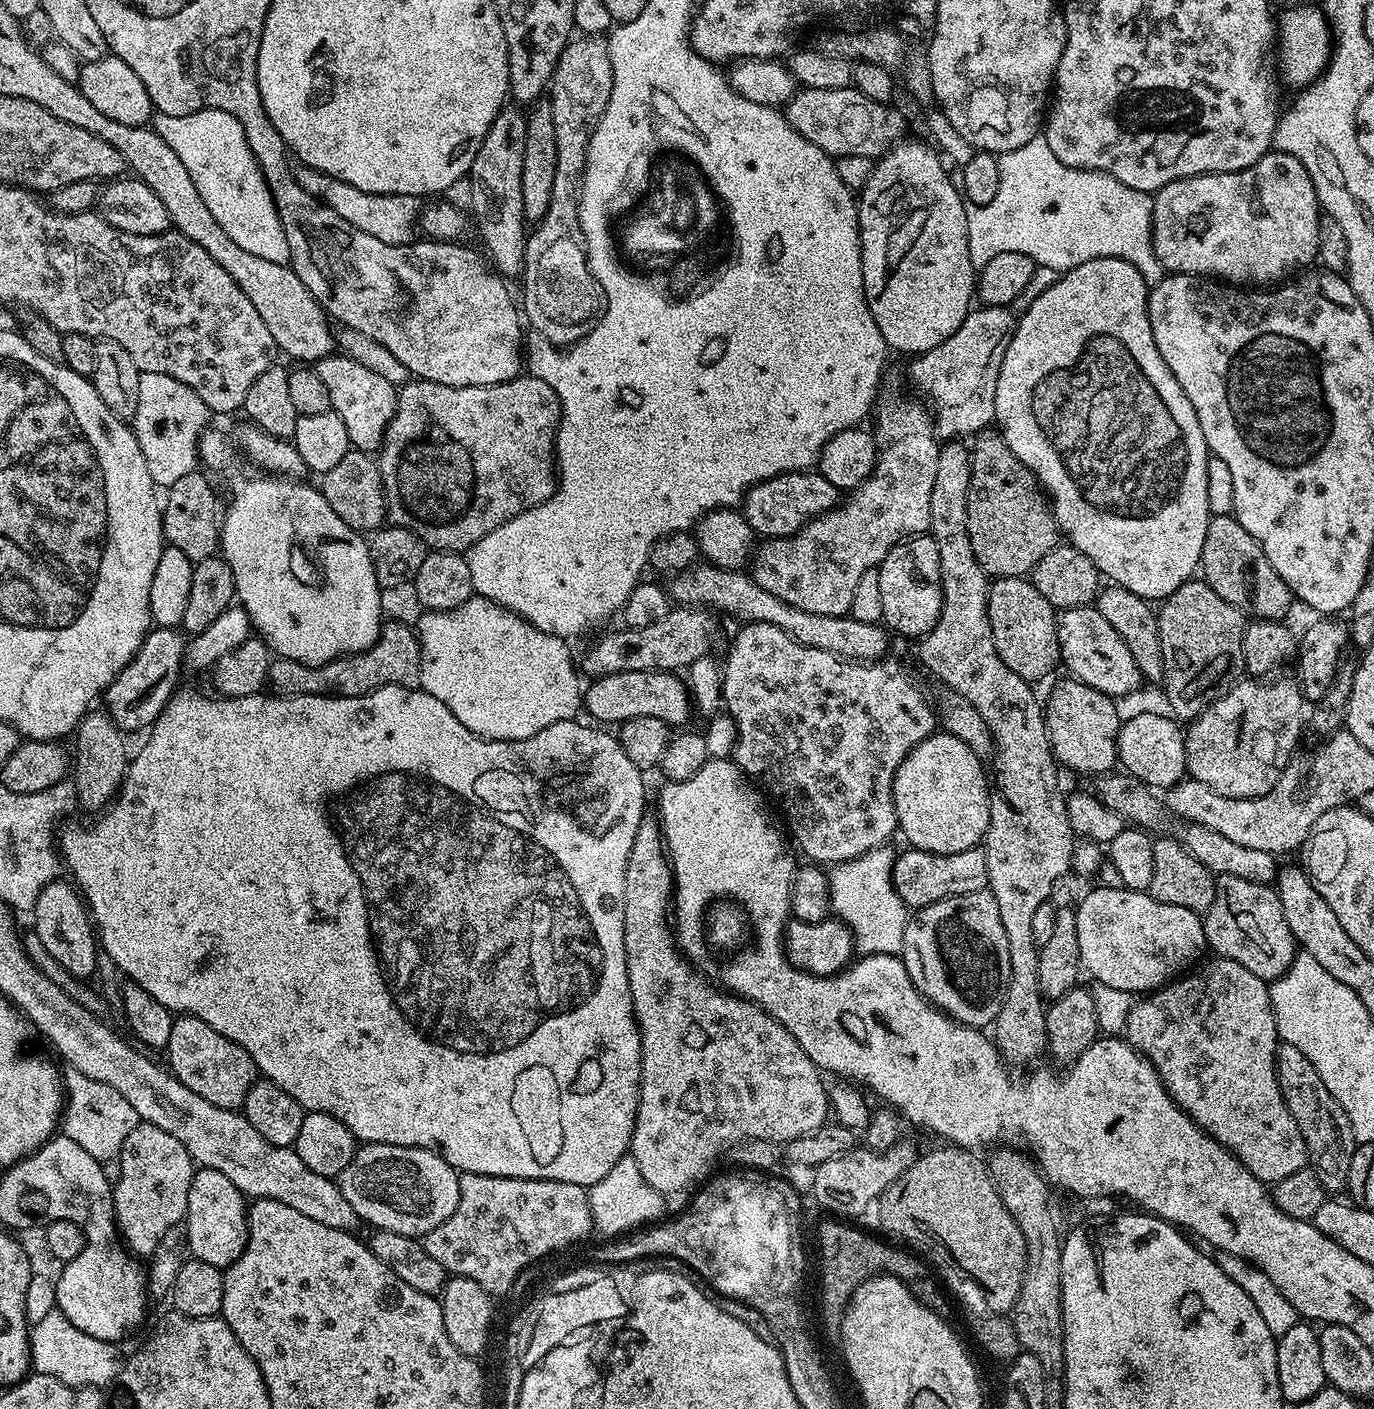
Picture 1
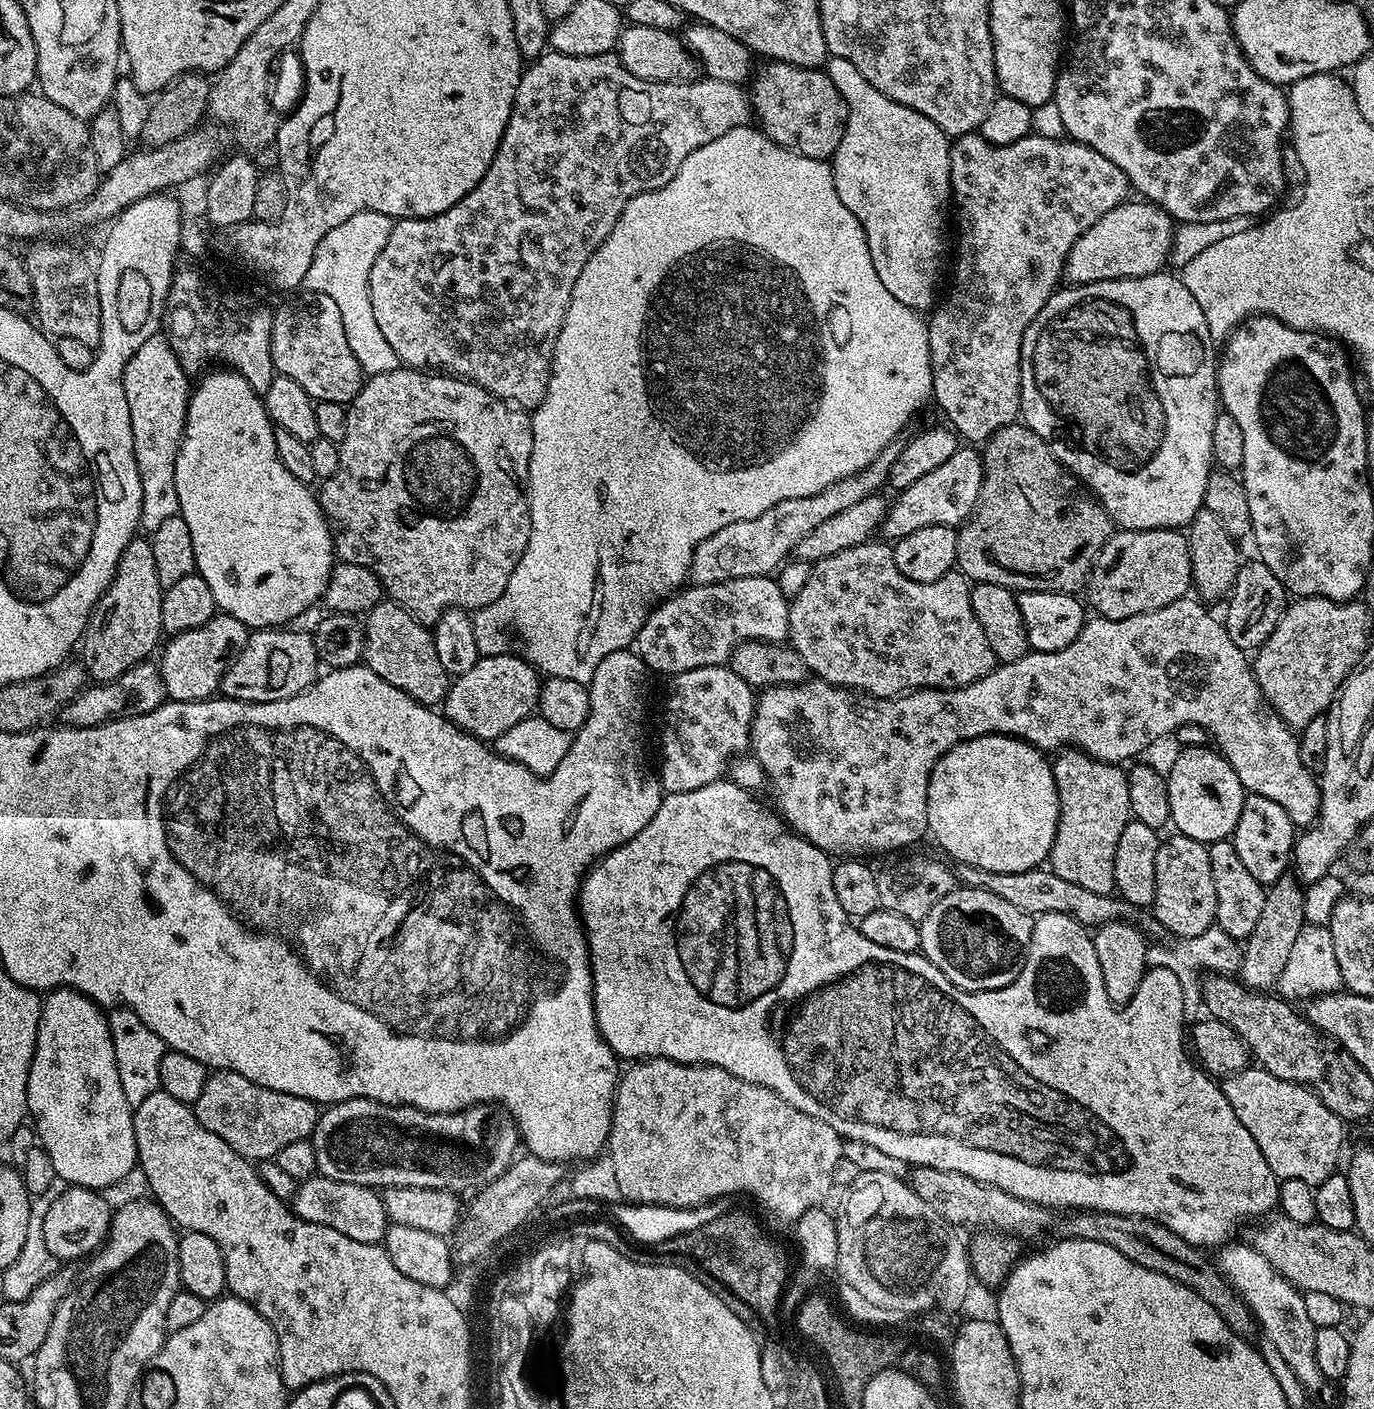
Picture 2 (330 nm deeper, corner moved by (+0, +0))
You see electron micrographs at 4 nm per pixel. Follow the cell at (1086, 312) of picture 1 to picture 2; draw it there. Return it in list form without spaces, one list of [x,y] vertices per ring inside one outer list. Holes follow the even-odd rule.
[[[1161,270],[1149,276],[1143,276],[1143,278],[1103,280],[1102,282],[1094,282],[1093,284],[1061,287],[1059,290],[1053,292],[1052,297],[1046,302],[1046,306],[1042,306],[1038,318],[1034,318],[1034,322],[1030,322],[1030,326],[1022,338],[1022,358],[1020,359],[1020,416],[1023,423],[1027,424],[1030,430],[1034,430],[1034,434],[1038,434],[1038,438],[1046,441],[1052,453],[1059,458],[1060,463],[1072,475],[1080,479],[1080,483],[1100,501],[1100,505],[1103,506],[1121,529],[1132,529],[1134,531],[1154,530],[1155,528],[1180,530],[1191,524],[1194,514],[1198,514],[1201,508],[1204,507],[1204,495],[1206,494],[1206,486],[1208,485],[1208,475],[1214,470],[1212,439],[1214,438],[1214,418],[1218,415],[1218,405],[1220,404],[1220,393],[1216,390],[1218,352],[1217,349],[1212,349],[1214,347],[1214,341],[1210,334],[1210,326],[1206,326],[1206,314],[1202,314],[1202,306],[1198,306],[1197,300],[1194,299],[1194,294],[1190,294],[1190,290],[1186,290],[1184,281],[1179,275],[1167,276],[1166,273],[1167,271]]]

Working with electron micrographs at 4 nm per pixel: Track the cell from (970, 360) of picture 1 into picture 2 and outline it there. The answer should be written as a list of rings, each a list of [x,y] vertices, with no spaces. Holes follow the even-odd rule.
[[[893,442],[878,454],[878,458],[870,466],[863,468],[846,480],[839,480],[824,488],[818,494],[810,494],[806,498],[786,498],[766,514],[758,514],[758,518],[750,518],[742,522],[730,522],[730,526],[722,526],[710,538],[692,551],[692,565],[688,571],[691,583],[708,584],[726,582],[727,579],[750,578],[751,576],[767,576],[775,573],[789,559],[790,553],[796,548],[806,534],[810,534],[826,518],[834,514],[842,514],[842,510],[862,502],[862,498],[875,496],[880,487],[888,484],[888,471],[898,458],[901,445]]]

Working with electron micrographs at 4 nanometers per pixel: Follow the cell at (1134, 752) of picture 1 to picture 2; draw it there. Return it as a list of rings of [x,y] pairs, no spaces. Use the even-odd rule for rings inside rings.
[[[1208,746],[1184,748],[1177,754],[1172,769],[1167,769],[1166,779],[1170,824],[1176,827],[1173,829],[1179,835],[1207,845],[1231,837],[1238,822],[1238,814],[1242,814],[1246,793],[1228,760]]]

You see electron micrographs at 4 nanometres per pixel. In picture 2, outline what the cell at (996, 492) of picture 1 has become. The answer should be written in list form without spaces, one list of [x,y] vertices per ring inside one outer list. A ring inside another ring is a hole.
[[[1017,422],[1002,426],[983,445],[982,455],[984,458],[984,477],[982,478],[982,490],[980,491],[980,501],[976,503],[976,508],[972,511],[971,516],[959,525],[956,534],[956,564],[959,571],[968,577],[969,581],[978,584],[993,584],[994,586],[1006,586],[1013,592],[1019,594],[1022,592],[1066,592],[1076,594],[1087,585],[1088,577],[1096,565],[1100,551],[1105,546],[1107,540],[1114,533],[1114,521],[1108,512],[1100,505],[1100,501],[1080,483],[1077,476],[1072,475],[1059,458],[1052,453],[1050,446],[1034,430],[1030,430],[1027,424]]]

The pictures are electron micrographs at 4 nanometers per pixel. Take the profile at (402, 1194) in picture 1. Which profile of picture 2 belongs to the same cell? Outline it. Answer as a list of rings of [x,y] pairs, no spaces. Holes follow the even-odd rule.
[[[319,1174],[297,1183],[296,1195],[290,1201],[290,1207],[306,1222],[330,1226],[330,1230],[339,1230],[341,1234],[346,1234],[346,1238],[354,1238],[354,1242],[380,1244],[390,1223],[384,1209],[383,1195],[377,1189],[354,1182],[338,1182]]]

